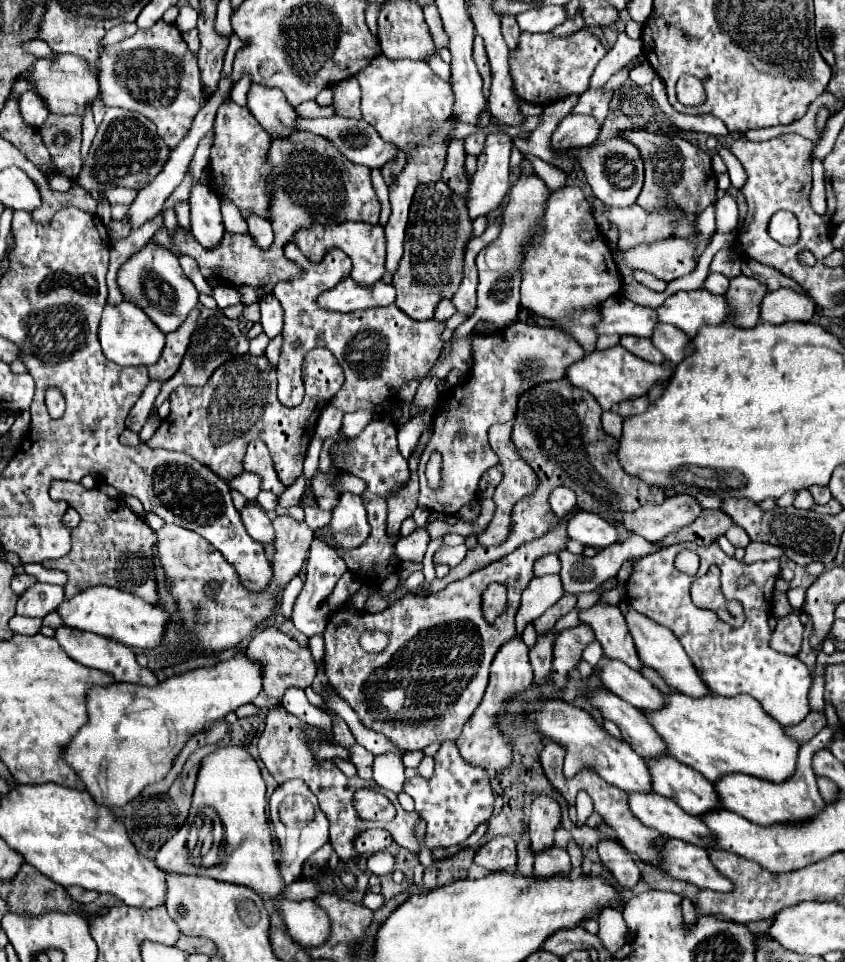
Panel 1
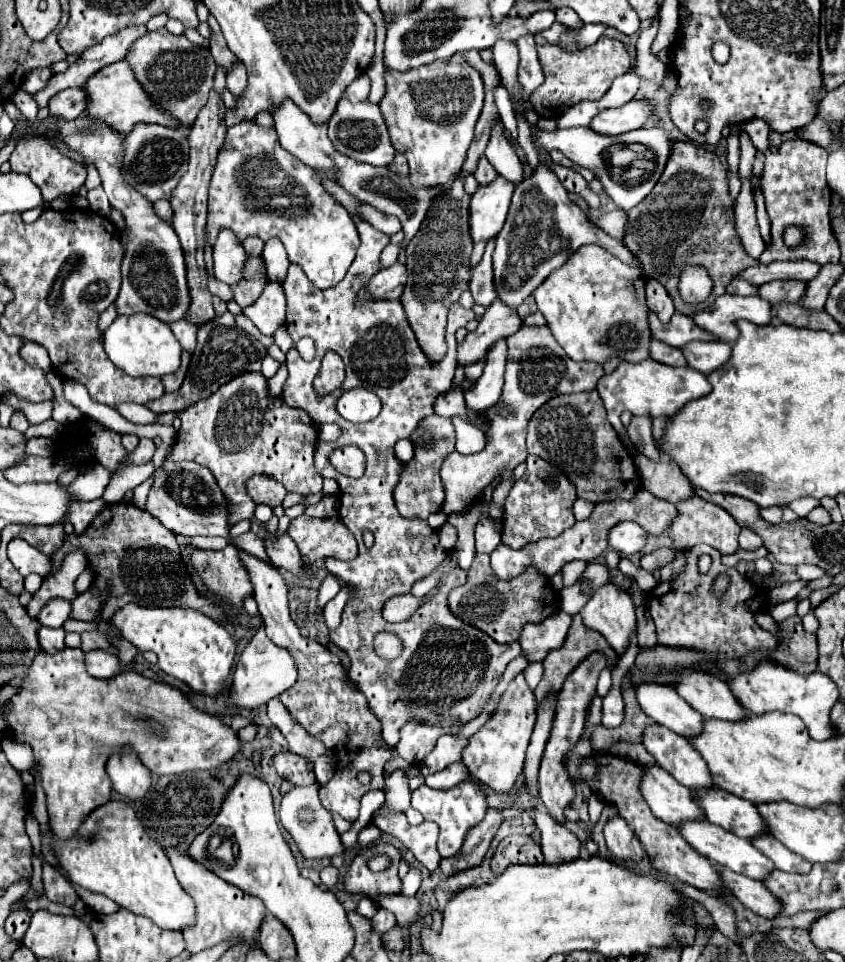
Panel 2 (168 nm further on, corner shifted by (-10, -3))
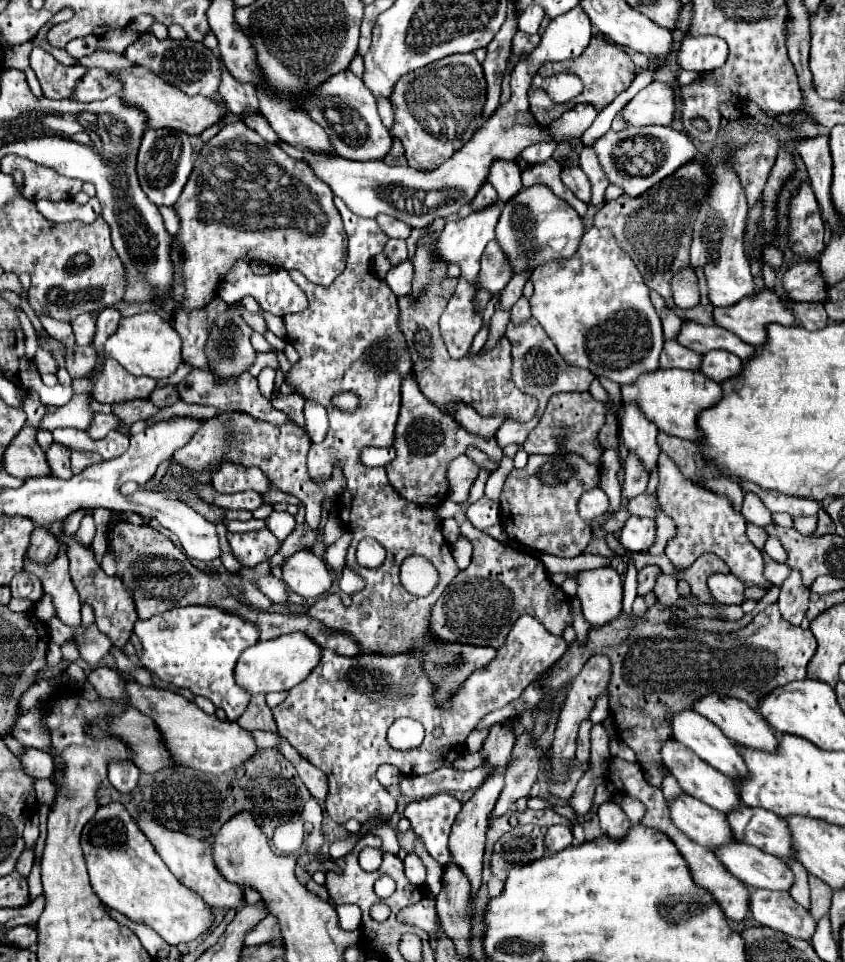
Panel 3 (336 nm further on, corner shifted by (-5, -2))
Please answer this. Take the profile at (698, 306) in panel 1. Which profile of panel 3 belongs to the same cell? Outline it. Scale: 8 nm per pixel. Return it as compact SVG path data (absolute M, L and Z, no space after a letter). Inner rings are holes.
M765 289L763 293L751 295L741 299L737 305L731 307L715 307L713 309L715 325L729 329L741 341L749 345L761 345L765 341L765 325L781 323L793 325L793 315L785 305L781 305L779 297Z

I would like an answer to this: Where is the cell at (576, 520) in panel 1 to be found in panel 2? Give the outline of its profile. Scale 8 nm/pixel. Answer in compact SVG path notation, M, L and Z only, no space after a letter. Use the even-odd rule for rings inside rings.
M620 522L610 530L608 542L616 552L622 552L622 556L630 556L630 554L640 554L644 550L646 538L648 536L642 530L642 526L634 522Z

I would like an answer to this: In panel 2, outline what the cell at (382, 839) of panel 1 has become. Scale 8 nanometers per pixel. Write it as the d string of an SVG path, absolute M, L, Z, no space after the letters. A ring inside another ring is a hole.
M368 824L368 826L364 826L362 830L360 830L360 834L358 834L358 844L360 846L370 846L370 844L374 844L374 842L378 842L380 840L380 830L374 826L374 824Z

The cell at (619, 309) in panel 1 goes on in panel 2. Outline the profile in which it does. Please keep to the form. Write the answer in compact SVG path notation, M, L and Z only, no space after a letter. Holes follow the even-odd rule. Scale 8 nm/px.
M650 312L650 328L652 328L652 334L656 340L676 346L676 348L682 348L694 340L718 340L712 334L708 334L706 330L702 330L700 326L696 326L696 322L690 316L684 316L678 312L672 316L672 320L668 324L662 324L658 320L658 316Z

